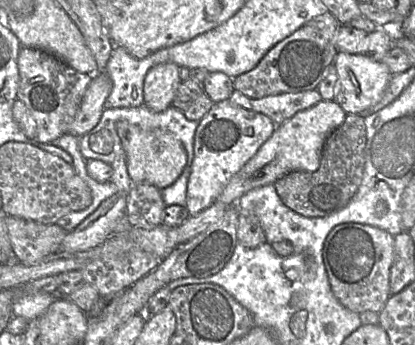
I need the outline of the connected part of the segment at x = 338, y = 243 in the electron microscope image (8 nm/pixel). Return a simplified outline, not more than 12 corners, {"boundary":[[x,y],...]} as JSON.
{"boundary":[[335,226],[322,250],[334,296],[379,313],[390,295],[394,236]]}

